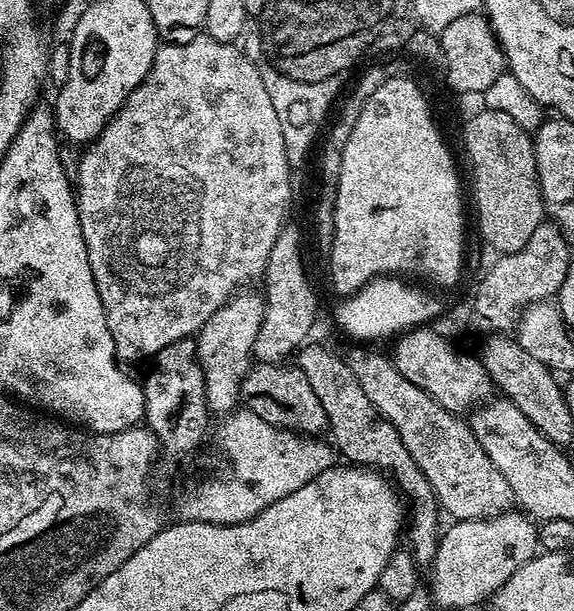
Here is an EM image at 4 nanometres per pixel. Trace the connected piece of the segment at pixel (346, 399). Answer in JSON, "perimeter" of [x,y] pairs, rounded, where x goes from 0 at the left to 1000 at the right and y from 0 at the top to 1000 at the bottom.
{"perimeter":[[[533,561],[517,573],[514,597],[528,607],[528,614],[535,614],[542,640],[549,640],[556,661],[563,664],[563,679],[570,679],[573,694],[570,709],[571,714],[580,714],[577,722],[585,740],[592,746],[596,741],[603,756],[648,768],[681,784],[683,792],[704,809],[709,820],[713,812],[711,825],[716,831],[709,840],[709,892],[728,926],[753,926],[765,874],[772,866],[770,841],[765,838],[761,812],[751,791],[744,791],[723,751],[716,751],[716,738],[702,732],[695,705],[688,705],[688,699],[646,660],[646,653],[632,646],[632,633],[625,633],[625,620],[611,614],[611,601],[605,601],[599,583],[587,579],[585,584],[577,573],[564,571],[559,565]]]}

